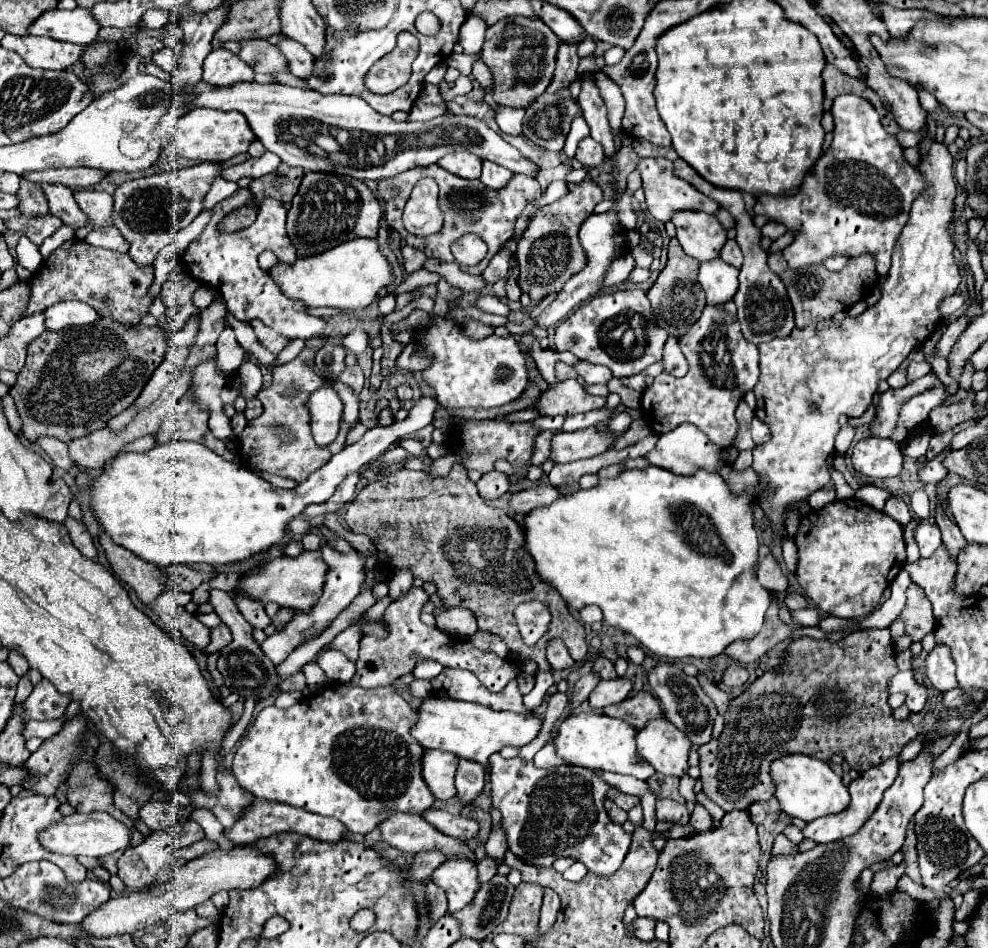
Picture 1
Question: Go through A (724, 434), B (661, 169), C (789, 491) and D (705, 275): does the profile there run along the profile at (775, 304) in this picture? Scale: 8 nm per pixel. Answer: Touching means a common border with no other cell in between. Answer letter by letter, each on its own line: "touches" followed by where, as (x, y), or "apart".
A: touches (740, 326)
B: touches (693, 186)
C: touches (777, 336)
D: touches (738, 285)

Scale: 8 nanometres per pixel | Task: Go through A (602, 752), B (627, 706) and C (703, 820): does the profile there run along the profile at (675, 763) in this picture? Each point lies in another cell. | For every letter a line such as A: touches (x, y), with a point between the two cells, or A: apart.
A: touches (640, 755)
B: touches (650, 721)
C: apart

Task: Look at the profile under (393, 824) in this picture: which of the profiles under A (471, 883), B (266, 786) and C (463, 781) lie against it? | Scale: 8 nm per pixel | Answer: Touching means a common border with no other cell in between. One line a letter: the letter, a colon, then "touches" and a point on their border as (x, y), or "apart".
A: touches (463, 857)
B: touches (399, 812)
C: apart

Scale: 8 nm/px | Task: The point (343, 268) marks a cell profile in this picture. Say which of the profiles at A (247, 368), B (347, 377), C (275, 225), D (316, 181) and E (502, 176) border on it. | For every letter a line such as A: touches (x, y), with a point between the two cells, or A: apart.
A: apart
B: apart
C: touches (284, 293)
D: touches (338, 244)
E: apart

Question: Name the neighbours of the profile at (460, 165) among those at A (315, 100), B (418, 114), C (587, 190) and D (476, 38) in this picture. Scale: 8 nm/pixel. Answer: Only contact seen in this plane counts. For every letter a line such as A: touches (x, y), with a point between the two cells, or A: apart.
A: touches (461, 151)
B: apart
C: apart
D: apart

